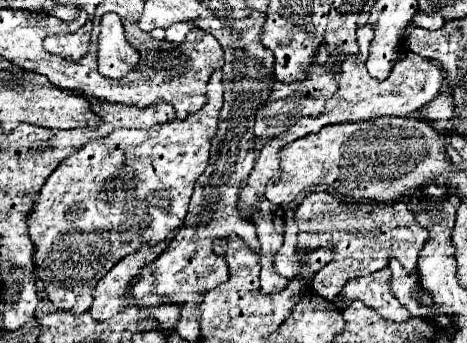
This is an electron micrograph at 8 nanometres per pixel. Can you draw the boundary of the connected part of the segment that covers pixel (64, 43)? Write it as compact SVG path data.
M91 20L75 34L55 34L55 36L47 36L51 40L51 46L49 46L49 54L55 54L55 56L61 56L65 60L71 60L71 62L79 62L83 56L87 56L89 52L89 44L91 44Z

